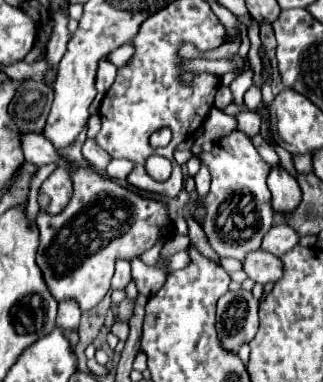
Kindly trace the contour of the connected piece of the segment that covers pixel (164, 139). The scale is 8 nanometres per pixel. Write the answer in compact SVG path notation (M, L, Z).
M158 129L156 133L152 133L150 137L150 145L152 147L166 147L170 143L170 129Z

